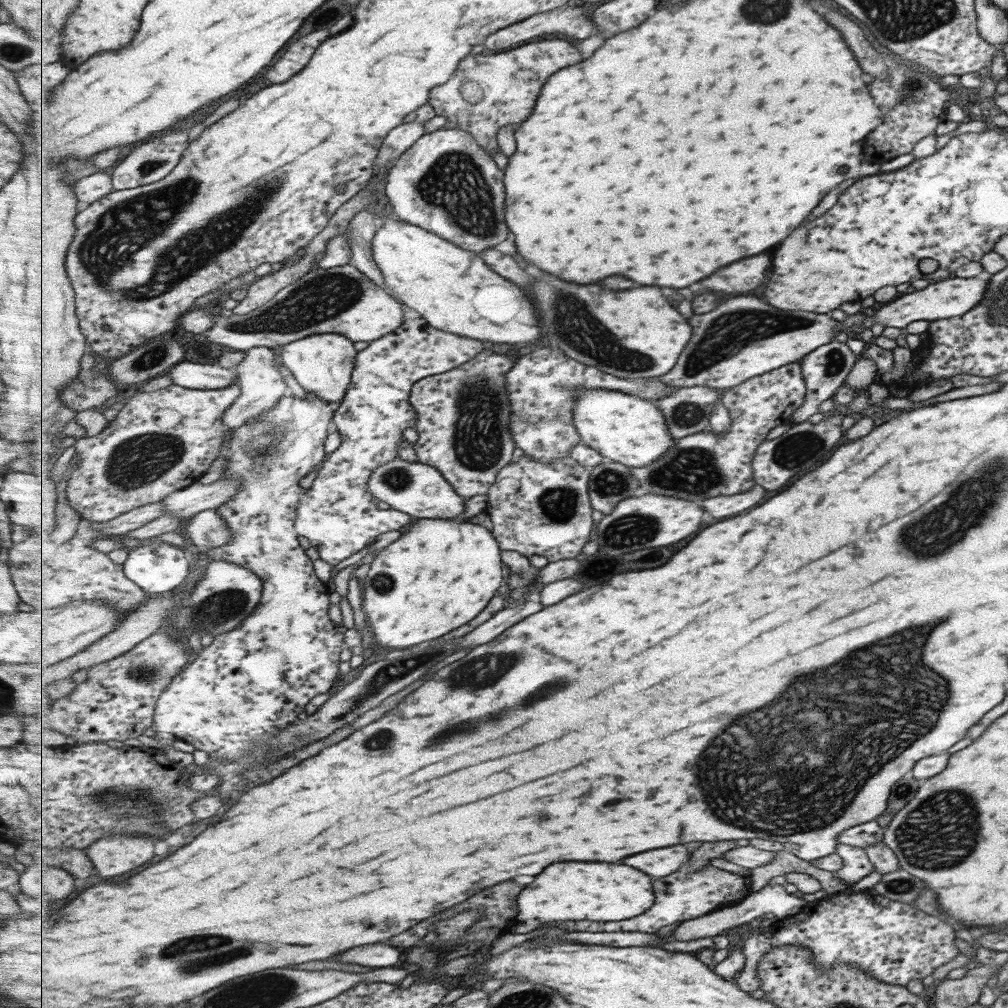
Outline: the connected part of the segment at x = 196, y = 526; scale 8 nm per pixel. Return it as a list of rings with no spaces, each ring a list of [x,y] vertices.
[[[217,509],[204,510],[185,519],[180,533],[189,538],[198,548],[217,548],[231,542],[233,531]]]

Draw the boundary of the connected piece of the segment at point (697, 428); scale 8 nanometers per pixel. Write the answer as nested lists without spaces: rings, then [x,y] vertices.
[[[678,387],[667,398],[654,402],[663,406],[667,422],[671,422],[671,435],[679,439],[705,432],[705,428],[711,427],[710,413],[722,400],[722,395],[723,390],[711,387]]]

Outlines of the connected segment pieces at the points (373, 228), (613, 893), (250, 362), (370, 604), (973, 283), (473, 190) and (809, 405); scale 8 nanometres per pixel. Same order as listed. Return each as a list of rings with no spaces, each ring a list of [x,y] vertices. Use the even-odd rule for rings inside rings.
[[[368,211],[357,213],[347,230],[347,237],[349,237],[352,252],[354,252],[353,265],[363,271],[363,274],[377,286],[390,291],[385,283],[385,275],[374,258],[373,240],[377,235],[379,225],[380,221],[373,213]]]
[[[557,862],[523,890],[523,898],[519,898],[523,922],[515,924],[515,932],[529,934],[537,930],[539,924],[553,920],[627,920],[647,912],[653,902],[653,878],[639,868],[609,862]]]
[[[257,346],[257,348],[247,350],[245,361],[235,368],[242,387],[242,393],[223,416],[223,424],[235,429],[245,426],[245,424],[251,424],[251,422],[257,422],[259,416],[263,416],[263,412],[271,410],[273,406],[279,404],[279,400],[283,396],[289,395],[289,386],[285,382],[285,376],[283,376],[283,372],[279,372],[277,369],[279,368],[276,360],[278,357],[277,351],[266,346]]]
[[[423,518],[414,520],[400,538],[387,545],[374,557],[362,581],[362,612],[374,638],[388,651],[398,651],[437,640],[459,626],[469,624],[490,605],[504,584],[501,550],[495,534],[462,518]]]
[[[949,276],[940,281],[931,283],[919,290],[911,293],[904,293],[888,303],[880,304],[879,308],[873,310],[872,316],[865,316],[865,320],[861,322],[861,330],[870,328],[873,324],[880,324],[883,327],[892,327],[901,329],[913,320],[925,320],[925,322],[933,322],[935,320],[951,317],[960,317],[967,310],[971,310],[975,304],[981,302],[985,288],[987,288],[988,280],[980,280],[979,278],[959,278]]]
[[[445,126],[425,134],[406,153],[403,153],[403,156],[397,159],[394,166],[389,170],[386,180],[385,193],[387,198],[389,198],[389,209],[393,210],[399,219],[406,221],[408,224],[427,229],[431,233],[439,235],[441,238],[456,243],[460,247],[463,247],[464,250],[482,254],[485,250],[501,244],[503,240],[507,240],[509,234],[511,234],[509,228],[507,228],[507,222],[505,222],[505,184],[503,184],[503,170],[491,158],[489,151],[479,145],[477,139],[473,137],[473,134],[465,130],[461,130],[455,126]]]
[[[831,341],[823,346],[819,346],[811,353],[806,354],[805,357],[800,358],[800,360],[802,376],[806,384],[805,399],[803,399],[803,403],[799,405],[799,409],[792,414],[791,423],[793,424],[805,422],[811,414],[817,412],[817,406],[819,406],[821,402],[832,398],[837,388],[843,385],[845,377],[849,374],[851,367],[857,360],[857,356],[845,346],[845,343]]]

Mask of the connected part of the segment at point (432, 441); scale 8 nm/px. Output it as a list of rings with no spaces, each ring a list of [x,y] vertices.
[[[483,350],[471,362],[435,376],[423,378],[414,385],[411,392],[411,405],[417,411],[418,439],[414,444],[417,457],[422,464],[433,466],[454,486],[461,496],[473,498],[488,494],[498,475],[511,462],[515,454],[515,440],[511,430],[511,402],[505,390],[505,374],[515,366],[517,358],[501,356],[493,350]]]

